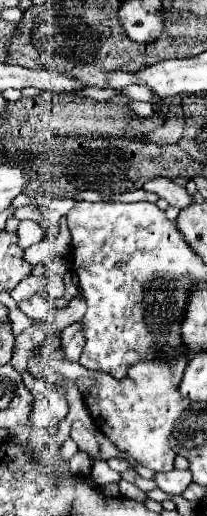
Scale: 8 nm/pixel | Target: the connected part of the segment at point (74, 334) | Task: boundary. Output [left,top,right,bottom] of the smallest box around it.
[62,323,84,361]

